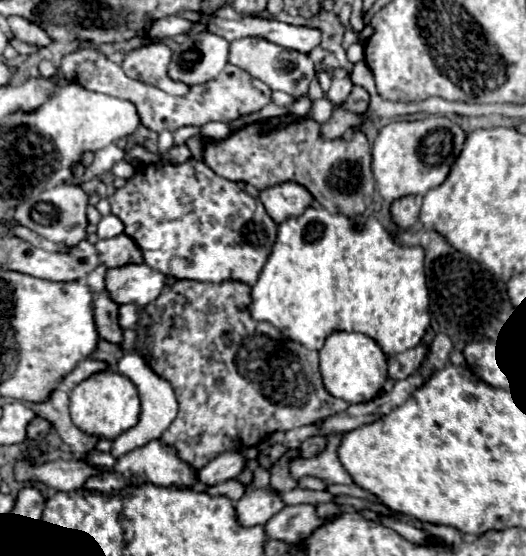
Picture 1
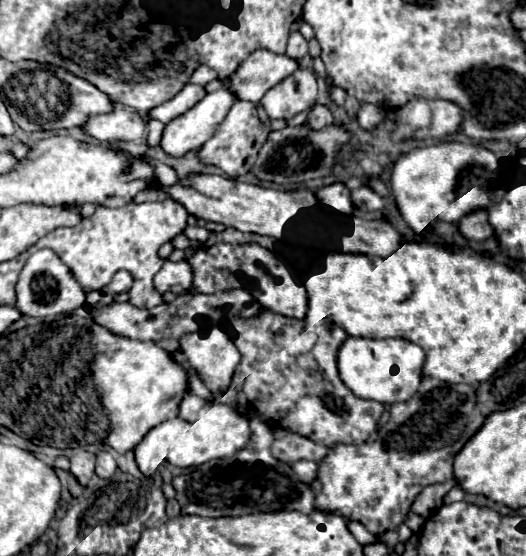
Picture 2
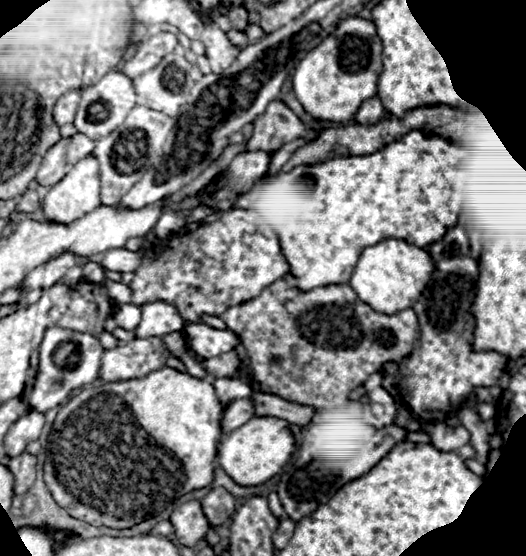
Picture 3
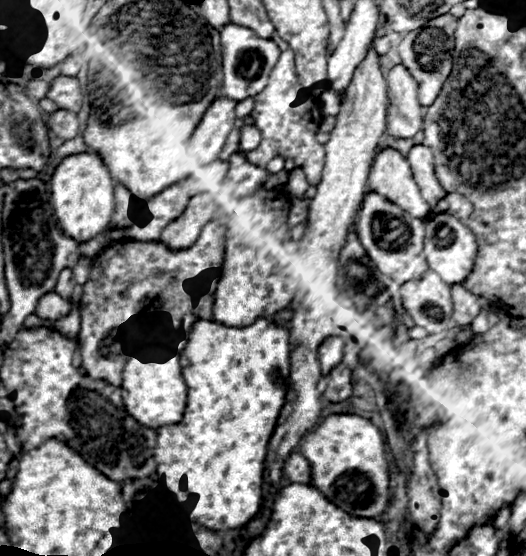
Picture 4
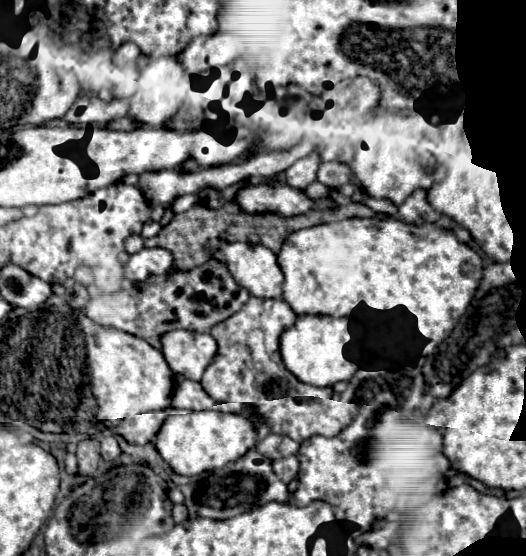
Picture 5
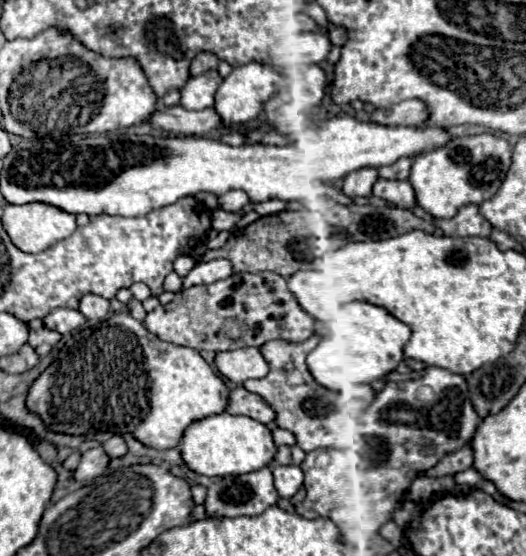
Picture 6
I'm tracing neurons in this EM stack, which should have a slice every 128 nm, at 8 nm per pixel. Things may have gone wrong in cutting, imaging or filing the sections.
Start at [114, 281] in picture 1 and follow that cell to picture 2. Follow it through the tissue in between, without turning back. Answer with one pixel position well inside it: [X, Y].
[211, 352]

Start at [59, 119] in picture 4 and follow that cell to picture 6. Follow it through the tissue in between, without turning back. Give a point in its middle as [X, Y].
[115, 446]

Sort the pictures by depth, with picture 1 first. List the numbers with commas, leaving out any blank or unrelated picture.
1, 3, 4, 2, 5, 6

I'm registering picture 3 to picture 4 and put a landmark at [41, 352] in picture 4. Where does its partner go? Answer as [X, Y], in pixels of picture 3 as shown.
[420, 390]

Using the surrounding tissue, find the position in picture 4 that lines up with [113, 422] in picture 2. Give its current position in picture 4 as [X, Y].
[115, 140]

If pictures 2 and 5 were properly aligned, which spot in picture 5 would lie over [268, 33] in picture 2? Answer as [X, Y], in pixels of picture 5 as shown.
[195, 14]

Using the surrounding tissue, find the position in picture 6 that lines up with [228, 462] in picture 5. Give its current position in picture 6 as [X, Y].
[238, 465]

